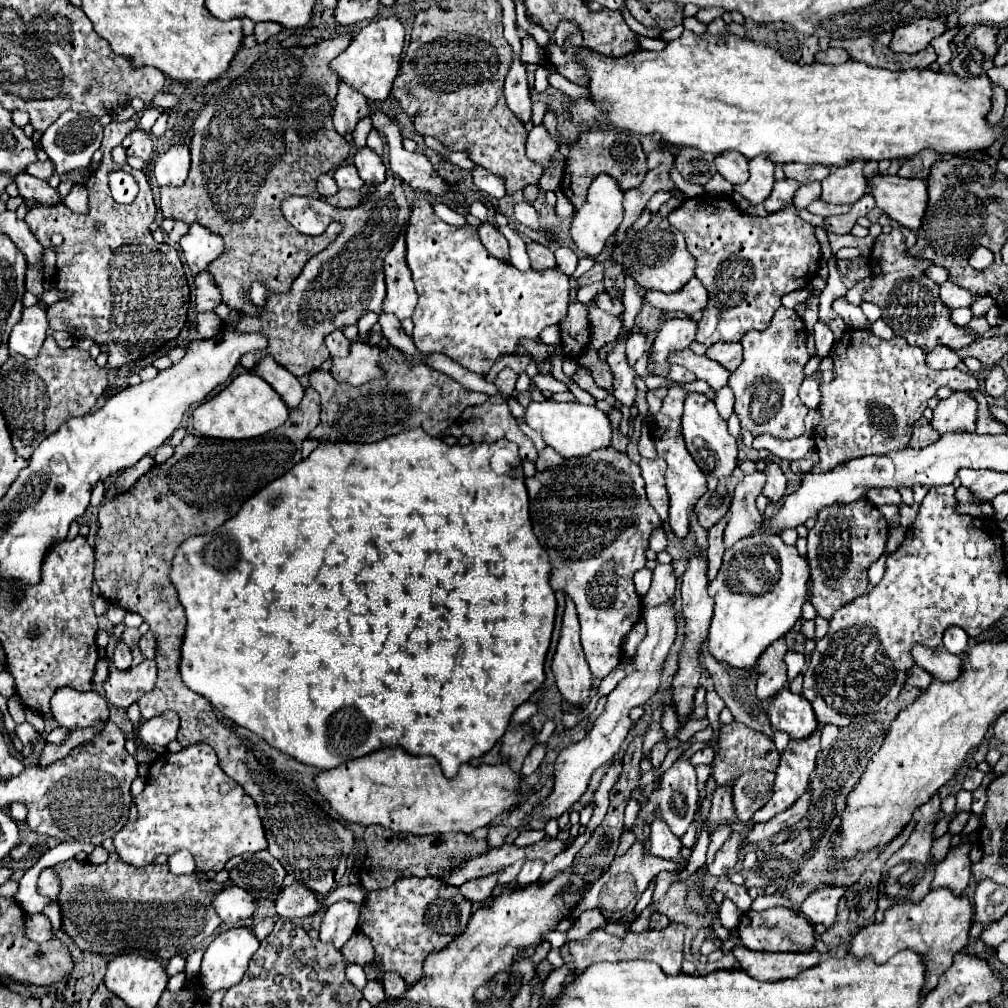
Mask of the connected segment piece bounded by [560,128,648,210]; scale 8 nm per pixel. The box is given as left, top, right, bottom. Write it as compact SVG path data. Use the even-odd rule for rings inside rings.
M600 128L580 134L580 140L572 146L570 156L566 160L562 186L560 186L560 190L564 192L564 196L572 202L572 206L576 210L580 210L580 206L584 204L586 190L600 172L618 176L622 190L640 186L648 168L646 168L646 154L642 152L638 136L632 132L612 132L612 130L600 130Z

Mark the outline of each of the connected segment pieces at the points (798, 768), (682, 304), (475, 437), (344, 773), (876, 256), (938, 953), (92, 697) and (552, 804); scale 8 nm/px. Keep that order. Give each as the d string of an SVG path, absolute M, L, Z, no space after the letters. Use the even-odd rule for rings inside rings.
M820 728L814 730L808 738L802 738L802 740L790 740L788 748L782 752L782 758L780 758L780 766L776 770L776 784L774 784L774 794L770 798L770 802L766 806L762 806L754 816L752 816L752 824L758 824L758 822L766 822L770 820L774 814L786 810L788 806L792 806L808 788L808 782L810 782L810 774L814 770L814 764L816 764L816 754L820 750Z
M692 278L682 290L678 290L676 294L664 294L664 292L654 292L654 290L646 290L644 292L644 300L662 310L662 312L684 312L686 316L692 316L696 312L700 312L706 306L708 300L708 292L702 286L700 280Z
M504 368L504 370L498 374L498 378L496 378L496 386L498 386L500 392L494 394L494 396L490 396L484 404L480 404L480 406L470 406L468 410L464 410L464 414L460 416L458 426L462 428L464 436L468 436L474 444L480 444L480 442L492 444L494 440L502 440L502 438L506 438L506 440L510 440L510 442L516 442L518 448L520 448L520 458L522 458L522 460L536 462L538 452L536 452L532 440L518 428L516 418L512 416L512 412L510 412L510 408L508 408L508 398L510 398L512 392L514 392L516 380L518 380L518 374L512 372L510 368Z
M394 746L324 770L314 776L314 784L330 808L352 824L382 824L392 832L414 836L446 832L470 834L518 804L516 788L520 774L514 774L506 764L462 764L456 778L448 780L436 758L408 756L404 748Z
M894 226L890 234L880 234L876 238L872 248L872 288L866 292L864 300L880 306L882 320L894 330L896 336L902 336L908 344L920 346L926 352L938 344L958 350L976 342L978 338L974 332L968 332L966 328L950 322L952 310L940 300L940 284L926 276L926 270L932 262L904 256L906 248L914 242L916 234L904 226Z
M936 888L922 902L902 902L900 906L892 906L886 910L884 922L874 922L864 926L852 940L850 952L856 958L870 956L876 964L884 964L896 952L904 948L912 948L916 952L926 954L926 984L924 990L932 990L944 970L952 964L952 956L958 950L964 950L970 938L970 924L974 916L974 904L970 904L968 896L956 896L948 888Z
M60 688L50 701L52 718L66 728L86 728L100 718L108 718L108 702L96 692L78 692L72 688Z
M670 602L654 606L654 608L646 608L644 610L644 622L648 626L648 634L642 640L642 644L638 646L638 654L634 656L634 666L636 672L626 676L608 696L606 696L606 708L604 712L598 716L598 720L594 722L594 728L586 734L584 740L570 744L568 748L564 748L558 758L556 758L556 766L554 766L554 774L556 774L556 784L552 794L548 796L548 800L544 800L540 806L536 806L534 816L538 818L558 818L562 812L566 812L574 802L578 802L578 798L586 792L588 780L592 776L592 772L600 766L604 766L606 762L614 760L614 756L618 754L622 742L626 740L628 730L632 728L632 722L628 718L628 712L634 706L642 706L648 702L648 698L658 690L660 686L660 668L662 662L668 656L670 646L674 644L676 638L676 618L674 618L674 608Z

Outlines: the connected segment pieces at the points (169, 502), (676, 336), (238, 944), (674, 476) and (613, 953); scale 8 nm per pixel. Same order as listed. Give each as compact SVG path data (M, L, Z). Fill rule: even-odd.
M306 388L300 406L290 408L290 418L280 428L260 438L218 440L186 434L166 464L154 466L140 476L128 492L118 494L114 500L100 506L98 534L94 540L94 576L102 598L126 612L140 614L156 636L158 680L156 686L138 700L142 718L148 720L166 710L174 710L180 716L178 742L182 746L208 742L216 750L222 770L230 778L236 778L236 782L256 800L266 828L268 852L278 858L284 870L302 886L328 894L340 884L346 872L348 856L354 850L354 834L328 816L318 802L296 786L296 782L266 770L236 734L218 722L210 702L206 712L206 698L184 686L178 672L178 660L186 618L168 578L174 550L188 536L208 534L224 524L252 494L298 464L302 460L302 442L318 422L320 396L314 388Z
M690 318L666 320L656 334L656 340L650 348L650 370L654 376L668 376L670 362L668 354L684 350L690 346L696 334L696 322Z
M232 928L216 936L202 958L202 986L216 992L238 984L258 946L260 942L250 928Z
M672 386L668 390L668 396L664 398L662 410L652 416L652 440L656 444L658 456L666 460L668 470L666 470L666 490L670 494L670 526L674 530L674 534L678 538L684 538L690 532L690 520L688 520L688 510L694 506L694 502L700 498L700 494L704 494L706 488L706 476L704 472L698 468L698 464L694 462L694 458L690 456L690 452L686 450L684 438L680 434L680 418L682 418L682 404L684 404L686 392L680 386Z
M670 924L664 930L646 930L646 932L632 932L628 930L624 938L618 938L614 934L604 932L604 928L596 928L592 930L584 940L574 940L568 942L570 954L572 954L572 962L574 962L574 974L582 974L592 962L600 962L600 960L610 960L610 962L618 962L618 960L652 960L656 962L666 974L680 974L680 966L682 966L682 950L684 950L684 926L682 924Z

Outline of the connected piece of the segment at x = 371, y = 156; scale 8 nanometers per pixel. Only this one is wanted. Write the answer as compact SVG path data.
M362 146L354 154L354 164L358 168L358 174L364 182L374 182L380 184L386 178L386 166L382 158L368 146Z

